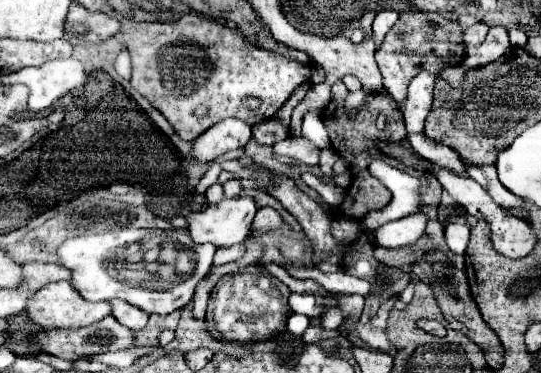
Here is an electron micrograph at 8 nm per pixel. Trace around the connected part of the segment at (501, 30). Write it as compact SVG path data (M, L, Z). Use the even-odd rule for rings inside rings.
M491 27L487 33L487 39L479 47L467 51L467 55L461 61L461 67L463 69L483 67L491 61L497 61L509 47L511 47L511 43L507 43L507 29L505 27Z

